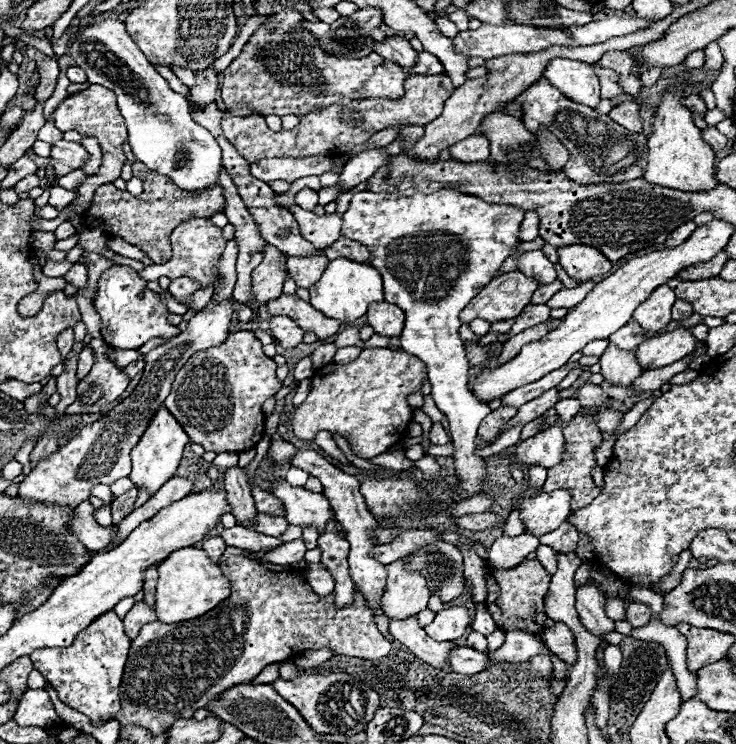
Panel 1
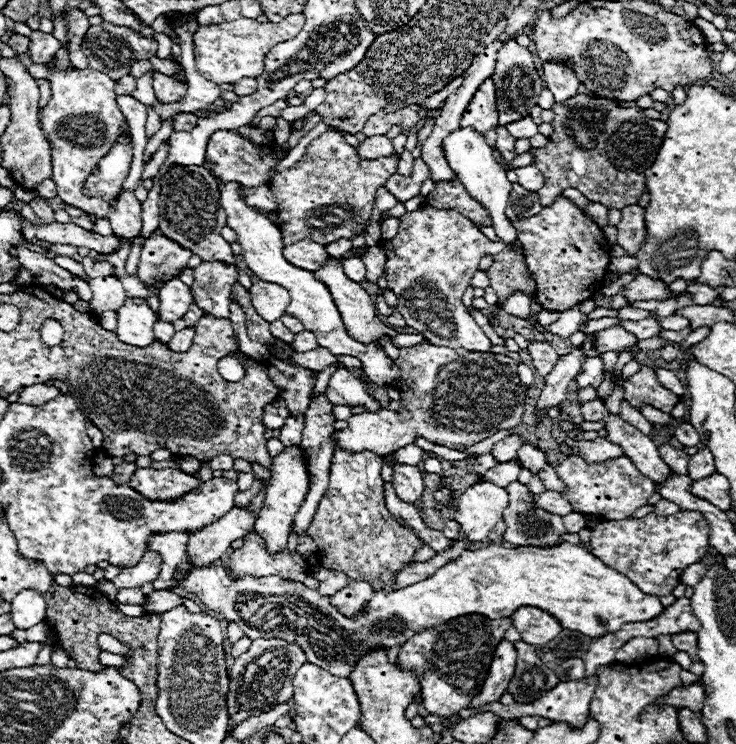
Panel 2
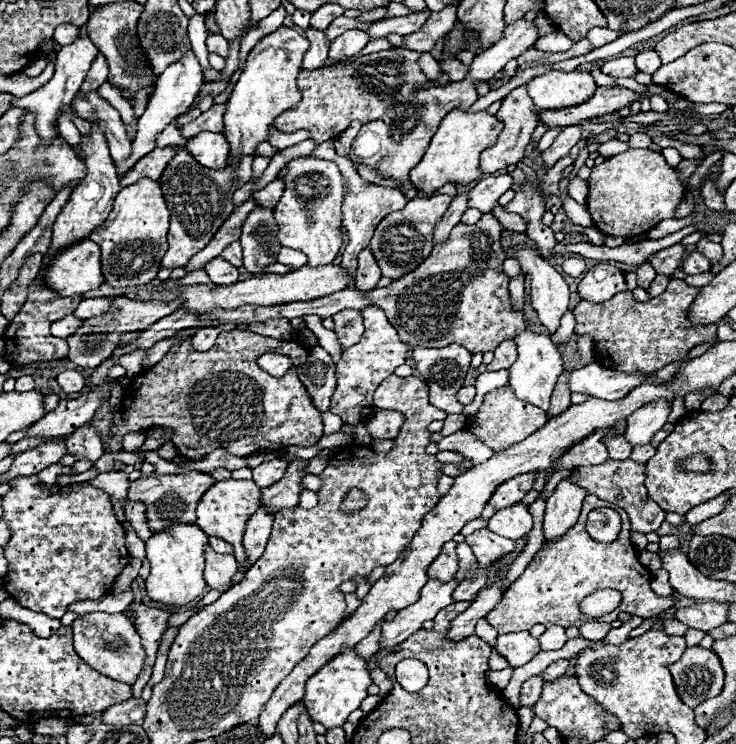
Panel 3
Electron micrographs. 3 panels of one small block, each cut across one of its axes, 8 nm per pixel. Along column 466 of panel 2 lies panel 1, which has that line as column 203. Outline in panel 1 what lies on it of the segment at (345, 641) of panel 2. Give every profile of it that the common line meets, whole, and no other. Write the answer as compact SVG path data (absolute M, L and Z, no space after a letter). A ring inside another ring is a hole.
M182 548L172 552L158 566L158 588L156 588L156 614L160 622L174 624L182 620L192 620L208 610L216 608L222 600L230 596L230 584L222 574L220 566L212 562L202 548Z

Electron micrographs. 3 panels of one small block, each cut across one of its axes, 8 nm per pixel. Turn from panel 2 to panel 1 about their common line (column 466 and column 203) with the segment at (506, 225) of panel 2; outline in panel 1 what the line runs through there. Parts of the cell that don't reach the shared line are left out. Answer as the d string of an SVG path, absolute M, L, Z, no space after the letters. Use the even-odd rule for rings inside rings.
M104 20L98 24L90 24L84 28L82 36L72 46L72 56L76 64L88 74L90 84L100 84L108 90L114 90L118 96L118 108L126 120L128 126L128 144L136 156L136 160L144 162L150 170L168 176L180 190L200 194L210 186L216 186L220 180L220 168L222 168L222 152L212 134L208 134L206 128L196 124L188 112L188 100L170 90L168 82L154 70L154 66L146 60L146 56L136 48L132 38L128 38L128 32L122 22L118 20Z

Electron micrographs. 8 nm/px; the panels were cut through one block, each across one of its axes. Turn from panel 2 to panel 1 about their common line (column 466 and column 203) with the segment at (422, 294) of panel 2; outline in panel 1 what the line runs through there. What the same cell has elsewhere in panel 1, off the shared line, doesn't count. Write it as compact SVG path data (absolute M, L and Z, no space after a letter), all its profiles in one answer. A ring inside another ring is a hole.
M194 218L194 220L188 220L188 222L180 224L172 232L170 240L172 240L172 250L174 250L172 260L166 262L166 264L146 266L140 272L140 278L144 278L146 282L154 282L160 276L168 276L168 278L188 276L188 278L200 280L200 288L208 286L214 278L218 278L218 260L220 260L220 254L222 254L222 250L226 246L226 240L222 238L222 230L218 226L214 226L206 218ZM228 298L224 304L216 304L212 308L200 310L190 318L188 328L178 336L166 340L164 344L152 348L146 354L146 368L142 380L134 388L134 392L116 404L108 414L100 420L86 424L80 432L64 446L60 446L48 458L42 458L30 474L20 482L20 498L34 498L52 502L56 506L78 506L82 500L90 498L90 490L94 484L112 484L130 474L130 452L140 442L144 430L150 420L162 406L164 398L172 390L172 380L178 370L188 362L188 358L196 350L206 350L208 346L220 346L224 338L228 338L228 326L234 314L234 300Z

